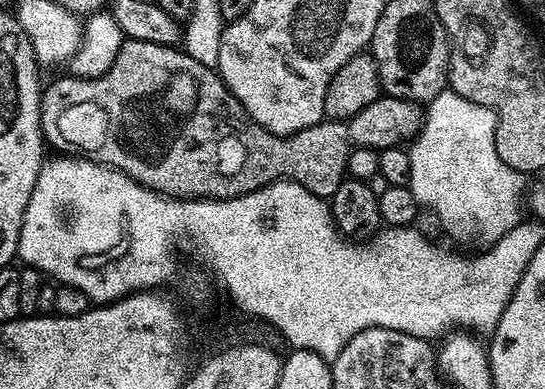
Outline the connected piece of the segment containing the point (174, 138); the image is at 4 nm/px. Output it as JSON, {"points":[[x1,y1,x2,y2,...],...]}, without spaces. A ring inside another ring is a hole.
{"points":[[169,46,163,47,163,58,165,58,165,70,161,68,159,72,153,72,153,82,145,80,145,82,137,82,137,86,119,86,115,90,111,90,107,96,109,98,57,98,57,86,54,82,50,81,48,85,44,87,41,95,41,133,44,141,49,142,54,146,54,151,57,152,76,152,78,155,91,158,94,162,104,162,107,166,113,166,116,170,121,170,127,176,131,176,135,181,141,183,149,190,155,191,157,194,164,194,166,198,180,198,182,200,216,200,219,198,238,198,243,196,247,192,255,192,259,188,269,186,273,182,279,182,282,180,288,180,291,182,298,182,303,188,307,188,315,196,324,198,326,200,332,199,333,193,340,188,343,179,346,177,347,171,345,165,347,164,347,156,351,149,351,141,349,142,349,126,344,122,335,122,332,120,322,120,317,126,311,128,303,128,303,132,298,134,290,134,288,136,283,134,273,134,267,128,262,126,251,124,250,119,246,117,245,109,243,104,239,104,239,100,234,96,229,89,225,87,225,81,221,79,220,74,217,73,216,69,211,66,204,66,199,64,199,60,192,58,190,54,185,53,182,58,177,60,177,50,173,60,169,60],[181,66,193,66,193,74,201,74,201,98,203,105,201,111,193,116,179,116,179,114,173,114,169,108,155,108,155,98,169,98,171,94,171,88,177,80,185,78,191,82,191,78,181,72]]}

